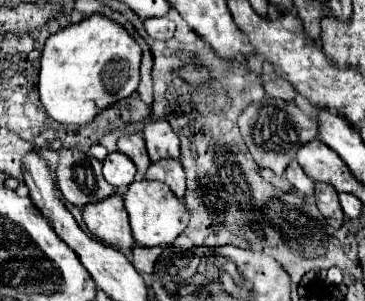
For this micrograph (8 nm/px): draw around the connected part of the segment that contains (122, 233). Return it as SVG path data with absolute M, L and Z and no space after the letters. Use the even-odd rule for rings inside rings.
M120 195L110 197L108 201L98 201L96 205L86 205L82 209L82 215L90 233L102 243L116 249L136 247L136 241L132 239L128 213Z

